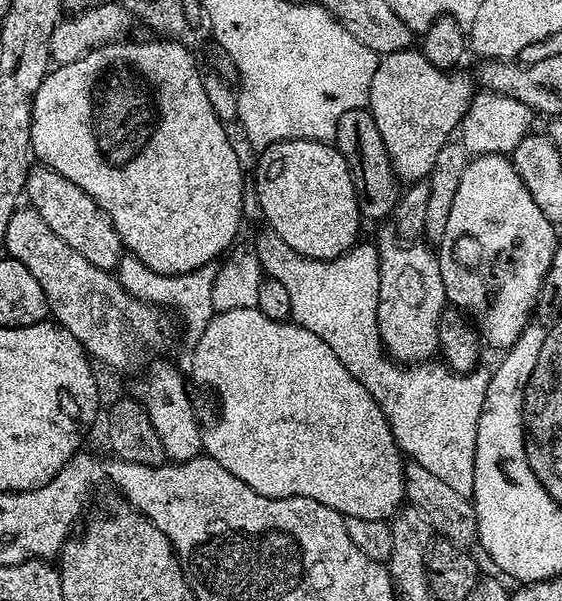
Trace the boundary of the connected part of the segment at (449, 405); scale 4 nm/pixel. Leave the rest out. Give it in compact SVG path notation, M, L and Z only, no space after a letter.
M263 230L252 240L256 258L260 258L263 273L269 279L280 282L288 290L288 299L292 302L290 320L304 330L312 330L320 342L325 342L332 349L332 354L344 362L344 370L376 398L376 406L384 410L384 418L394 435L394 441L403 453L414 452L413 459L424 470L436 474L456 494L473 497L474 467L476 466L476 430L488 394L490 372L485 367L473 368L470 372L455 372L445 363L419 362L403 366L393 357L387 355L382 344L380 330L377 328L377 295L380 291L380 260L377 243L359 242L331 260L313 260L300 255L280 234Z

